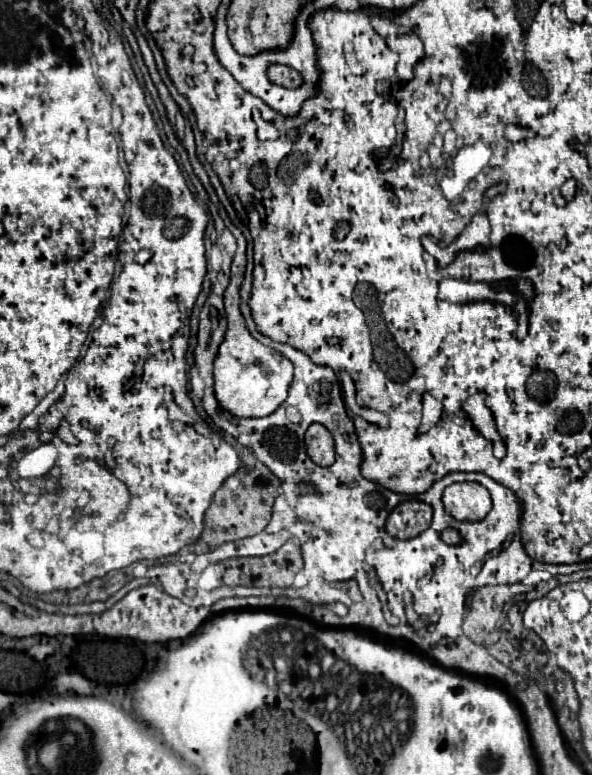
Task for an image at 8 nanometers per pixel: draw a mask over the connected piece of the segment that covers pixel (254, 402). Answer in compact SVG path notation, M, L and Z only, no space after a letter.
M225 224L225 226L237 238L237 252L235 252L235 258L233 258L233 264L231 264L231 284L225 290L225 294L227 294L225 296L225 310L227 310L229 328L227 328L223 344L219 346L219 354L217 354L217 360L215 360L215 370L213 370L215 396L221 404L221 408L231 412L233 416L239 416L239 418L269 416L287 398L289 384L293 380L293 366L281 366L281 362L275 360L273 350L267 348L265 344L257 342L245 326L243 314L239 310L239 306L241 306L239 288L243 284L245 266L247 266L247 254L245 254L247 242L245 242L245 236L241 234L239 228L235 228L233 224Z

